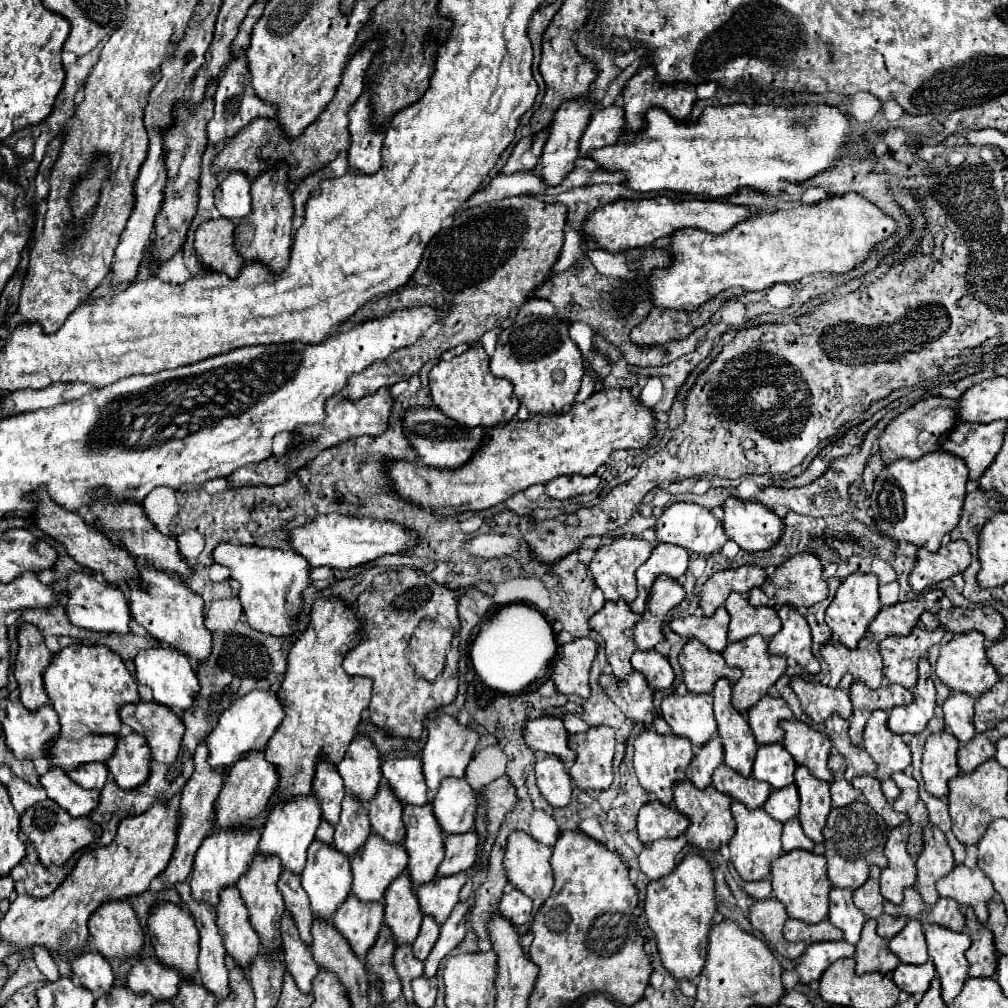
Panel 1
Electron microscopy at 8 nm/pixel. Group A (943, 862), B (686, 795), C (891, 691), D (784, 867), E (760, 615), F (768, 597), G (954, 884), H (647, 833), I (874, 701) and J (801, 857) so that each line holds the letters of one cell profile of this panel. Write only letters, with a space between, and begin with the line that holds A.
A
B
C I
D J
E
F
G
H

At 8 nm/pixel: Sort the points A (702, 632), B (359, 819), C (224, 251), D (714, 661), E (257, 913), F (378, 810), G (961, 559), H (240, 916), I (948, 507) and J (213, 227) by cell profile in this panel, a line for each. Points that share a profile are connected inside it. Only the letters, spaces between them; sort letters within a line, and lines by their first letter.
A
B
C J
D
E
F
G
H
I

